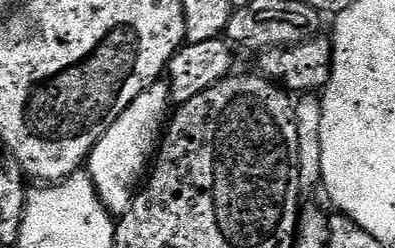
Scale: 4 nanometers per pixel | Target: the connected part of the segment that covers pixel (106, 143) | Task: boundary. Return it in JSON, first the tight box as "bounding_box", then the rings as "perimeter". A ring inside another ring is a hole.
{"bounding_box":[87,83,170,218],"perimeter":[[[168,83],[152,84],[143,90],[143,94],[139,94],[139,98],[135,98],[135,102],[131,102],[131,106],[127,106],[127,110],[123,110],[123,114],[119,114],[111,130],[107,130],[107,134],[103,134],[103,138],[99,138],[99,142],[90,150],[87,157],[88,174],[93,179],[103,206],[114,217],[119,218],[131,206],[135,189],[142,183],[151,157],[159,147],[170,112]]]}

